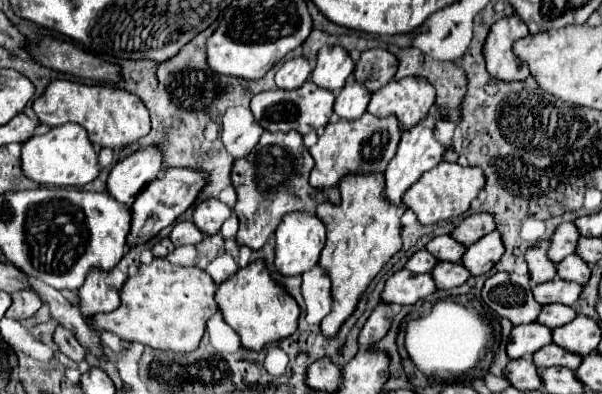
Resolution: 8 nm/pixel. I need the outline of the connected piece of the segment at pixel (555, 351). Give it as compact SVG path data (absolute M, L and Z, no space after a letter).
M548 344L534 354L534 364L540 370L548 368L548 366L566 366L566 368L576 370L576 366L580 366L580 362L582 362L580 354L572 354L570 350L558 348L556 344Z

